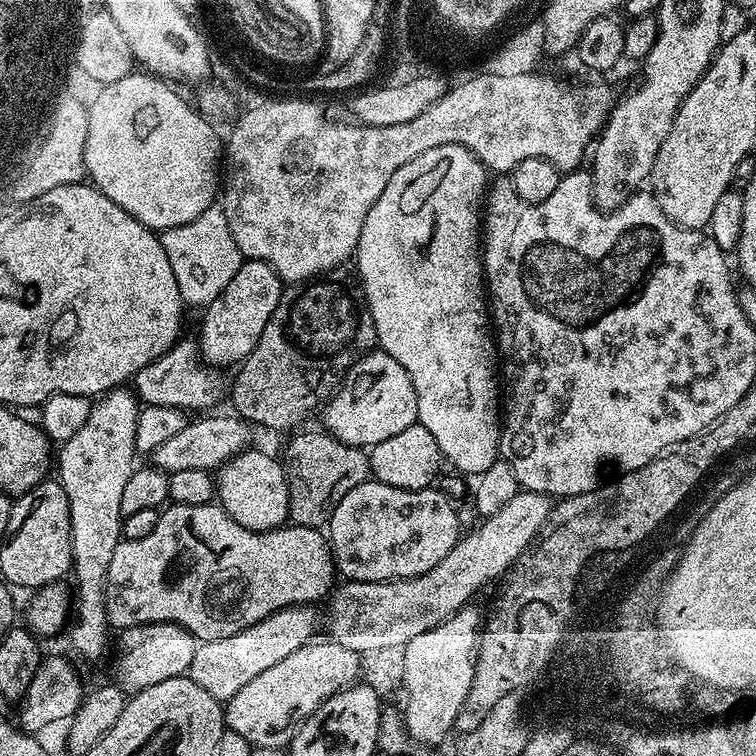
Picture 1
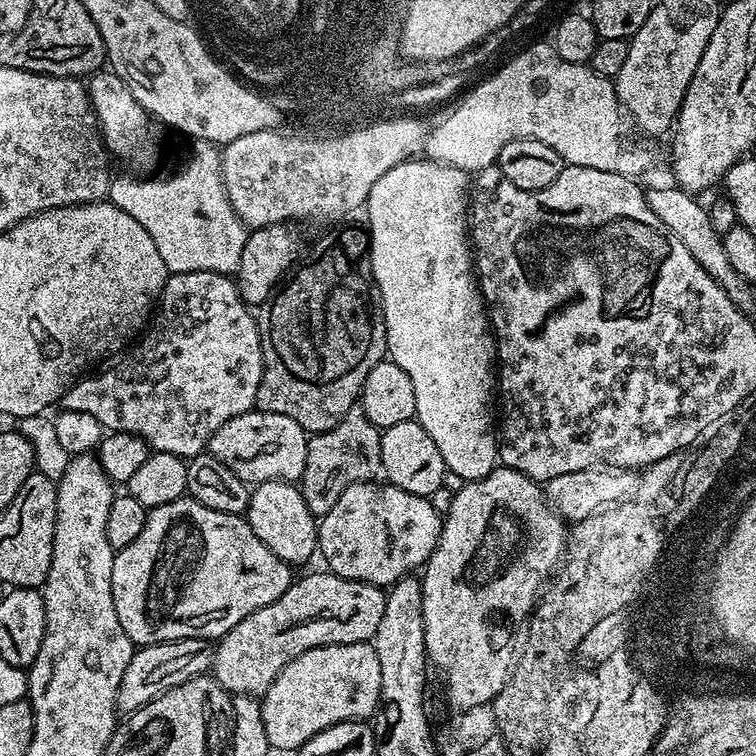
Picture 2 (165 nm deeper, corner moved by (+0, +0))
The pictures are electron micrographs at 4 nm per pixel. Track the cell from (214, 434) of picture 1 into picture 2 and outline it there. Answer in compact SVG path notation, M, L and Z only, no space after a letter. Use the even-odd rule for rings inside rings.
M253 410L238 414L238 418L230 418L230 422L218 426L210 438L207 451L218 458L222 466L234 470L234 474L238 474L238 478L242 478L249 486L267 480L296 482L306 466L309 439L309 433L298 426L294 418L286 418L286 414Z

